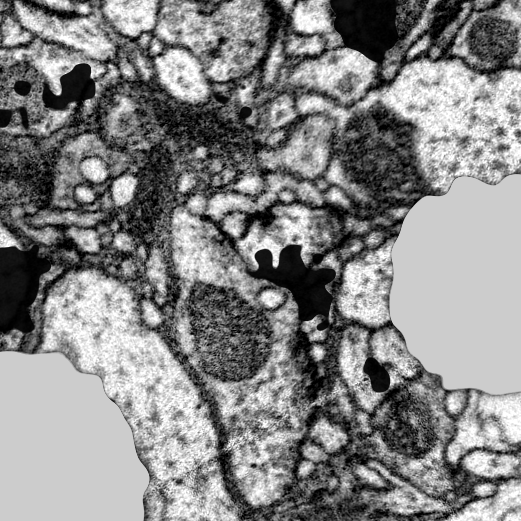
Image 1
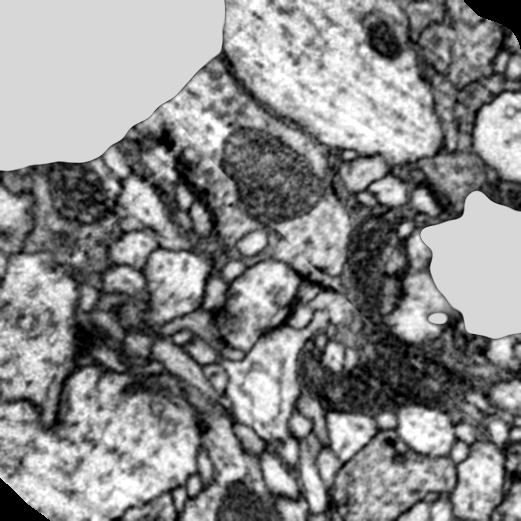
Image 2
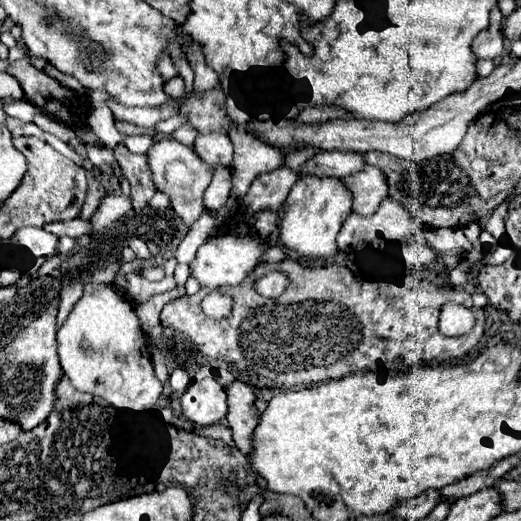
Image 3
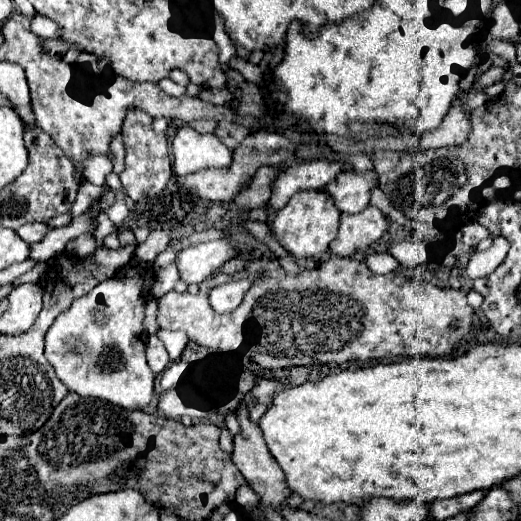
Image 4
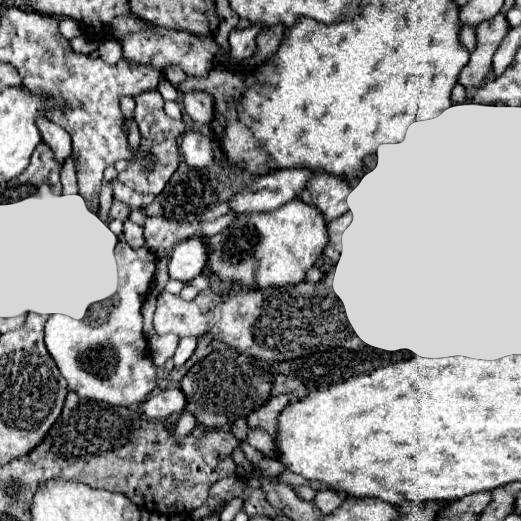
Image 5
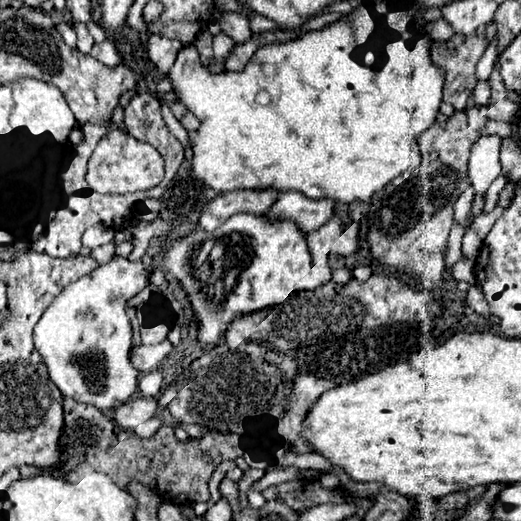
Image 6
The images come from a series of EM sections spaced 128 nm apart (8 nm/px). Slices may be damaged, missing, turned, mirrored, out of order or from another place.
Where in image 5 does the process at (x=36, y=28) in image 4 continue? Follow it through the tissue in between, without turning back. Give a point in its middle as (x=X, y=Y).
(x=69, y=29)

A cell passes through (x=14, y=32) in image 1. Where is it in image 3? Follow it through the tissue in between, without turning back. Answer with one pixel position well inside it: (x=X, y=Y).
(x=22, y=383)

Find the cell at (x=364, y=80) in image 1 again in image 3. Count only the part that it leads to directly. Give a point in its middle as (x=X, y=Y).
(x=186, y=135)

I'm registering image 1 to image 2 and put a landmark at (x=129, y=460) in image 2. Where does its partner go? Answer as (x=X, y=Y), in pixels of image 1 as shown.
(x=470, y=122)

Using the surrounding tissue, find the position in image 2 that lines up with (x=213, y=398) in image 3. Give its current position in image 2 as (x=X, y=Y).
(x=382, y=184)

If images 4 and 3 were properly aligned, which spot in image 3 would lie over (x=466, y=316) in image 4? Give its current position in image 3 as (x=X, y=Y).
(x=469, y=315)

